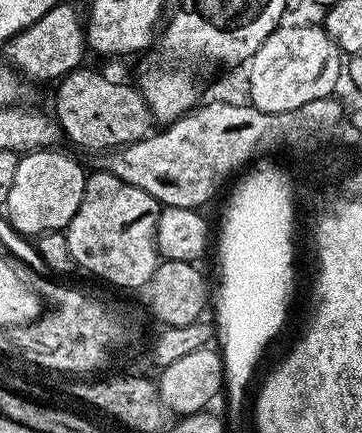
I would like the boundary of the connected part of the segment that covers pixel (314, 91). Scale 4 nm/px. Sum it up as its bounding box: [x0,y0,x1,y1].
[246,24,341,112]

